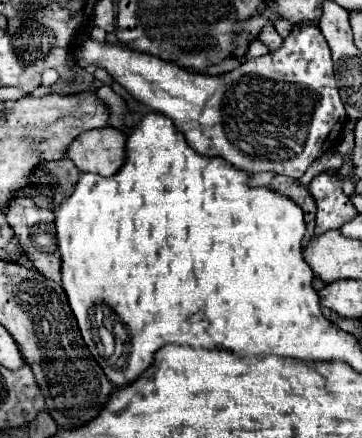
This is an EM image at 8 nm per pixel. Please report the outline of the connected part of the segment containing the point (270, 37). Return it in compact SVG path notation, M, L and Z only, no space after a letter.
M267 22L267 26L263 26L263 32L259 32L257 40L261 40L261 42L271 50L271 52L277 50L277 48L283 44L283 38L277 34L277 30L273 28L271 22Z

